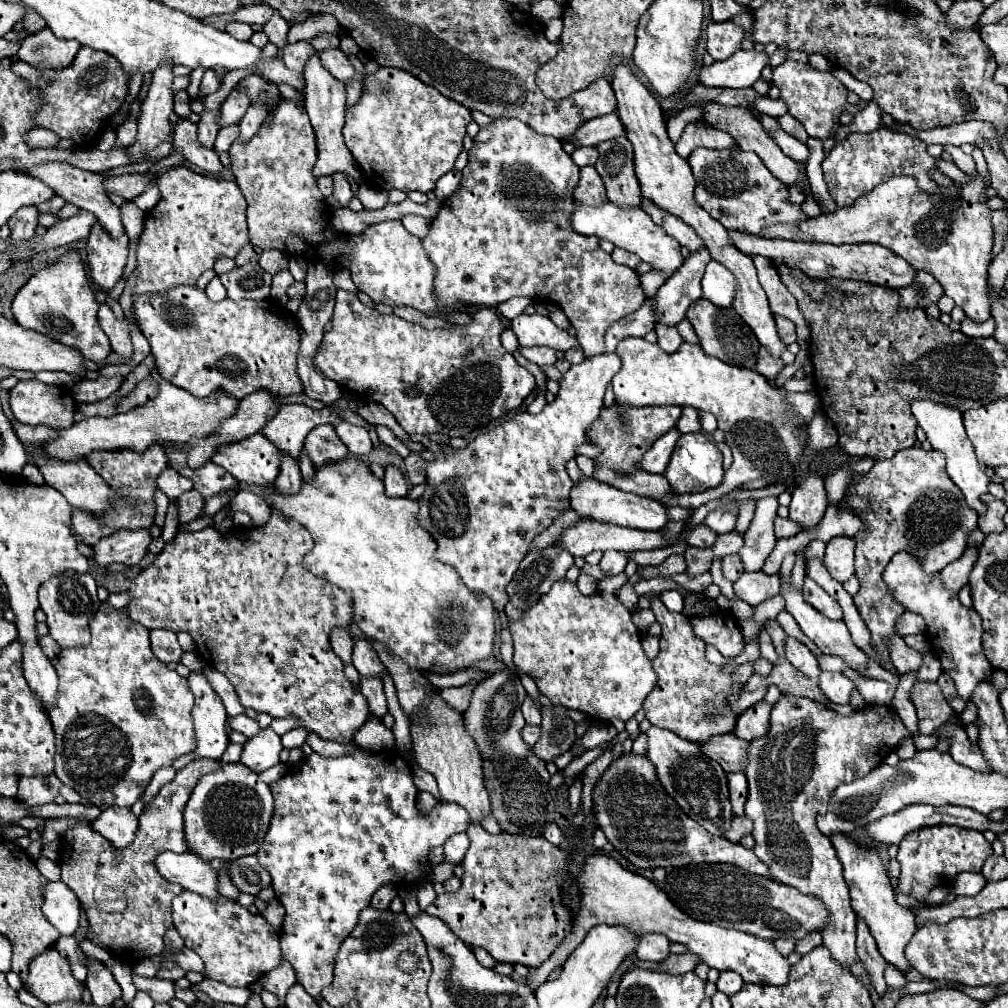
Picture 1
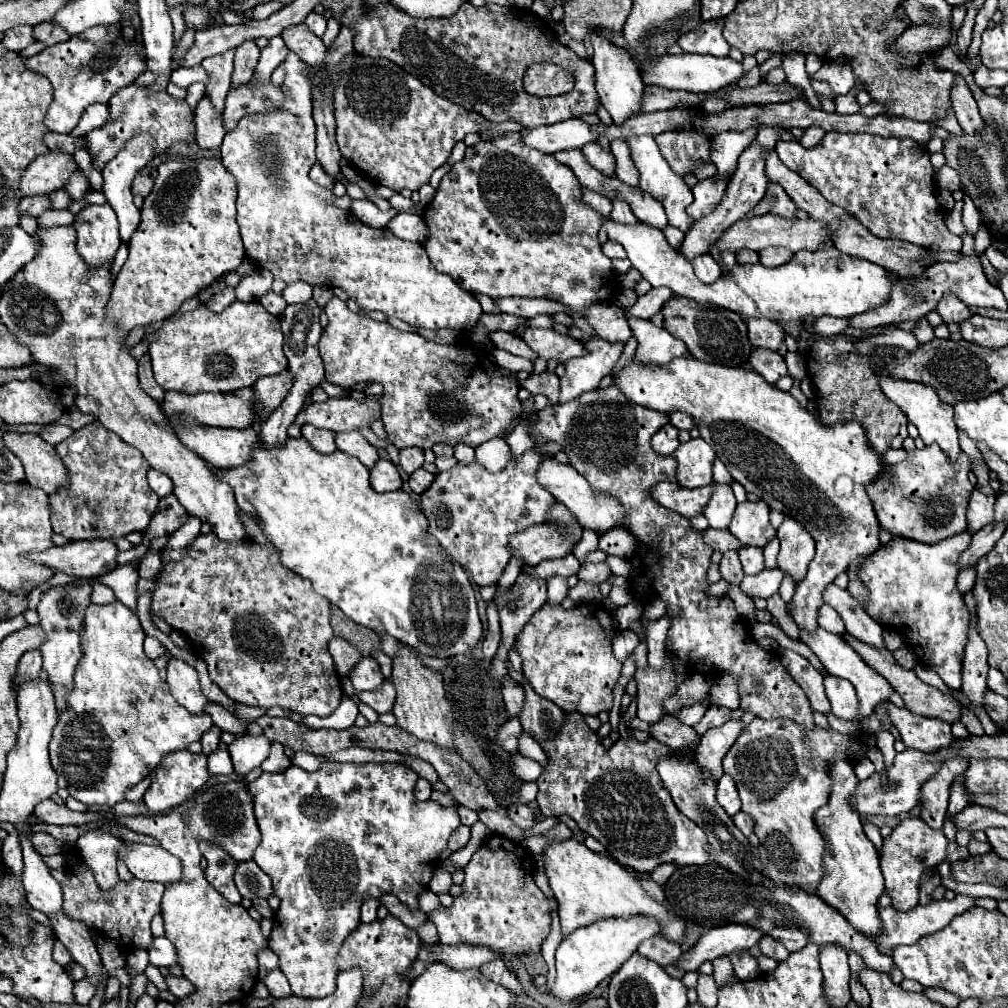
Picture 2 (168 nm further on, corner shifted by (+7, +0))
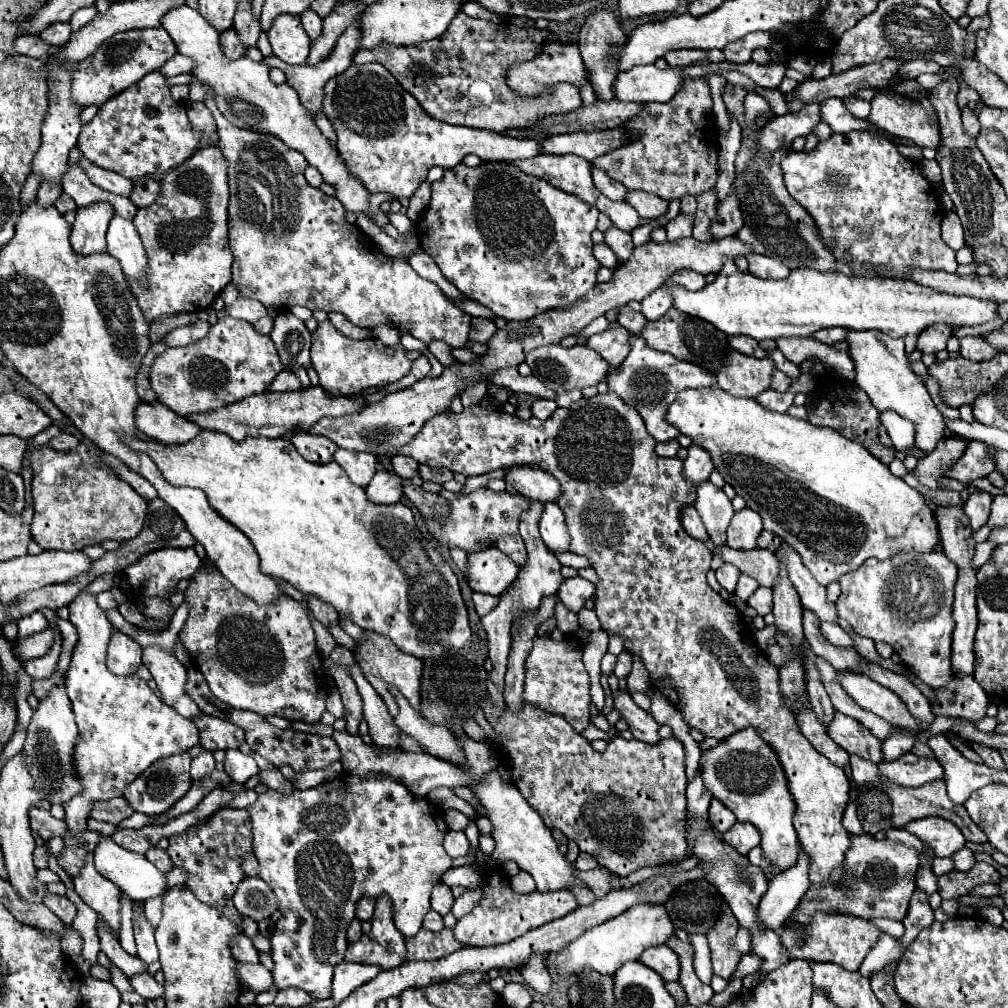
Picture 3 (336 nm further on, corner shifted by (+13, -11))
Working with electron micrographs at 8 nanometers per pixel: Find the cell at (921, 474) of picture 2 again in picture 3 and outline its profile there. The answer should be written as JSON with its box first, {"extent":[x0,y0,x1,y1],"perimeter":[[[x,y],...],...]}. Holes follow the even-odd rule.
{"extent":[916,436,966,490],"perimeter":[[[948,436],[942,438],[936,448],[918,462],[916,466],[916,478],[920,484],[924,484],[930,490],[940,488],[938,480],[944,478],[944,470],[948,470],[956,460],[964,454],[966,450],[966,440],[960,436]]]}

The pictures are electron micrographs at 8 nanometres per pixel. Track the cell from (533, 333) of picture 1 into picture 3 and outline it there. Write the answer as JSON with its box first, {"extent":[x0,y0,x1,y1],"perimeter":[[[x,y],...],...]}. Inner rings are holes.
{"extent":[526,344,610,392],"perimeter":[[[576,344],[572,348],[564,348],[564,346],[536,348],[526,356],[526,364],[532,368],[532,376],[542,380],[554,392],[564,392],[564,390],[574,390],[574,388],[582,390],[586,386],[598,386],[610,372],[608,362],[584,344]]]}

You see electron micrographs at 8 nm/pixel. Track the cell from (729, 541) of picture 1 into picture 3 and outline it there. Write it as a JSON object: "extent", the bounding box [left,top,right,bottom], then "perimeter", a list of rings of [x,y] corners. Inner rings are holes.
{"extent":[726,508,762,550],"perimeter":[[[744,508],[734,514],[728,526],[726,544],[736,550],[752,550],[756,548],[756,538],[760,532],[762,532],[762,518],[754,510]]]}

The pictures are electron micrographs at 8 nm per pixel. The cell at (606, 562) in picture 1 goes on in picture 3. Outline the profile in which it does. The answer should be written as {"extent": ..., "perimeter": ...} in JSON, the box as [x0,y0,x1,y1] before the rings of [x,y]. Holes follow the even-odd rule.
{"extent":[556,576,594,612],"perimeter":[[[574,576],[574,578],[566,578],[564,584],[560,586],[560,590],[556,592],[560,602],[570,610],[570,612],[580,612],[584,608],[584,602],[588,598],[592,598],[594,594],[594,584],[580,578],[580,576]]]}

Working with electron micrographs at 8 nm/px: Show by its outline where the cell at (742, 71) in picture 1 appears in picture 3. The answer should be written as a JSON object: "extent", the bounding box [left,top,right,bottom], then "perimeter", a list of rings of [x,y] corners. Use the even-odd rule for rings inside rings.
{"extent":[612,66,684,102],"perimeter":[[[636,66],[628,72],[616,76],[612,92],[620,102],[668,102],[678,88],[684,84],[680,70],[666,68],[658,70],[656,66]]]}

